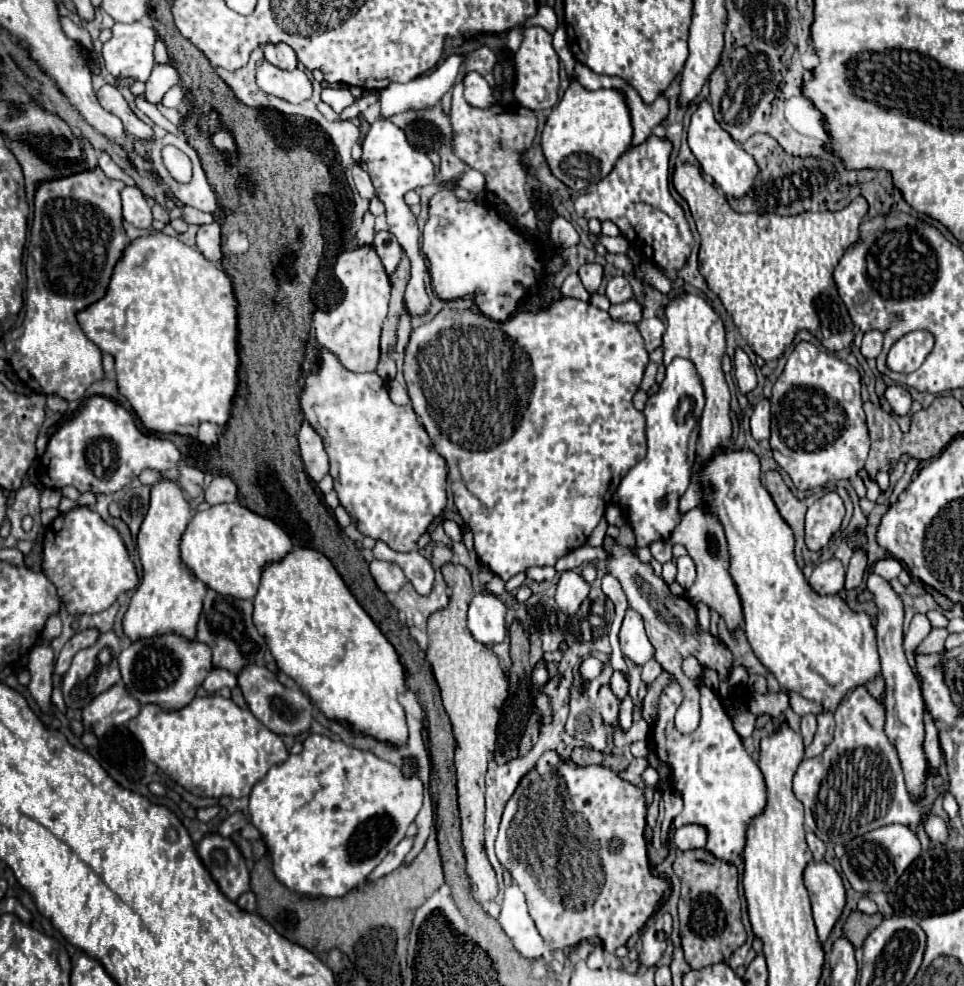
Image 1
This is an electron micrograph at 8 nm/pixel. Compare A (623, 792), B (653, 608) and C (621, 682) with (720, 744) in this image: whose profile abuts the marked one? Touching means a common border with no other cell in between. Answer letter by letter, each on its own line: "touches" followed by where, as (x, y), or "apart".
A: apart
B: touches (681, 704)
C: apart

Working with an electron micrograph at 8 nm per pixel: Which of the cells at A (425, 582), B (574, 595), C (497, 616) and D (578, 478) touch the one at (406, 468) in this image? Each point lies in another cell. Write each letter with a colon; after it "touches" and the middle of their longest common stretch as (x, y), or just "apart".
A: touches (394, 549)
B: apart
C: apart
D: touches (431, 440)

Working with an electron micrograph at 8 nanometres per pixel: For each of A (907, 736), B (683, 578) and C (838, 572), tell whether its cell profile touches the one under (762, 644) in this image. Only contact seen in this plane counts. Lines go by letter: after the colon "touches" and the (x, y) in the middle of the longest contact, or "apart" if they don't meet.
A: touches (876, 647)
B: apart
C: touches (819, 593)

